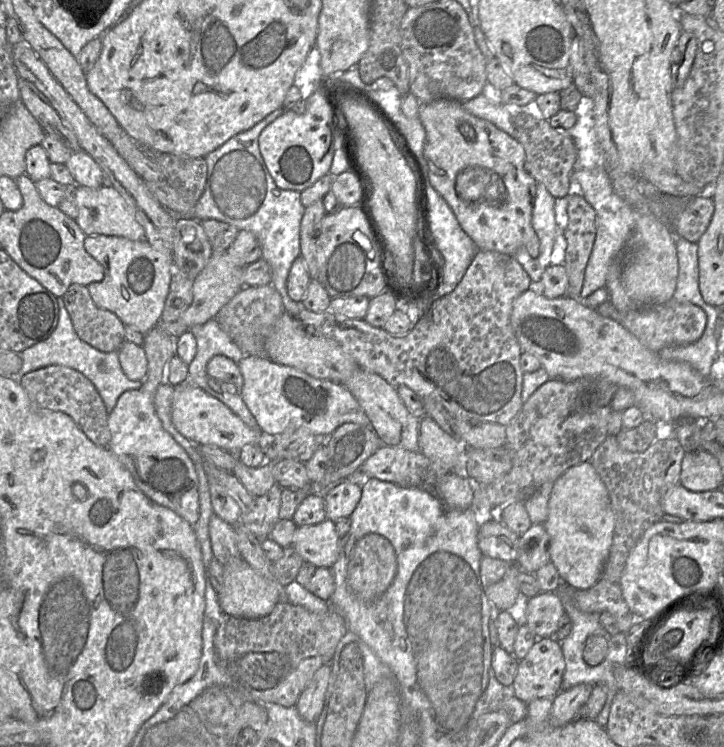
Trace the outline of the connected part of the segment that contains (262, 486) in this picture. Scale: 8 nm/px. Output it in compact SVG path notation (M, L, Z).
M237 459L232 473L253 496L259 497L276 484L272 464L270 461L265 461L261 466L249 467Z

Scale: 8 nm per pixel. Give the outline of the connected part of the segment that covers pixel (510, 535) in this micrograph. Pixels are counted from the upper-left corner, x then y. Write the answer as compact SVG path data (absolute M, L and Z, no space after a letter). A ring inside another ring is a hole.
M499 519L481 520L478 546L483 556L516 562L519 537Z

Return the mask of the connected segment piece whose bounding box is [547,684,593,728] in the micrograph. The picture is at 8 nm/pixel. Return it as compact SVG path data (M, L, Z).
M579 684L568 690L560 690L552 699L553 705L547 726L557 728L574 720L578 710L586 704L592 689L593 686L590 684Z

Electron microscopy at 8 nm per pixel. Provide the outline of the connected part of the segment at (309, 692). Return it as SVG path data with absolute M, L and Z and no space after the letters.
M331 664L322 665L300 694L295 707L303 720L316 723L324 705L331 674Z

